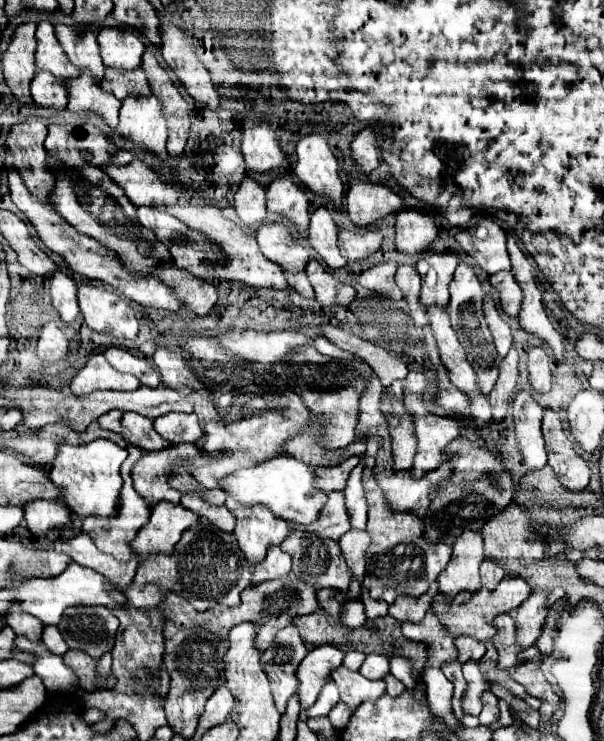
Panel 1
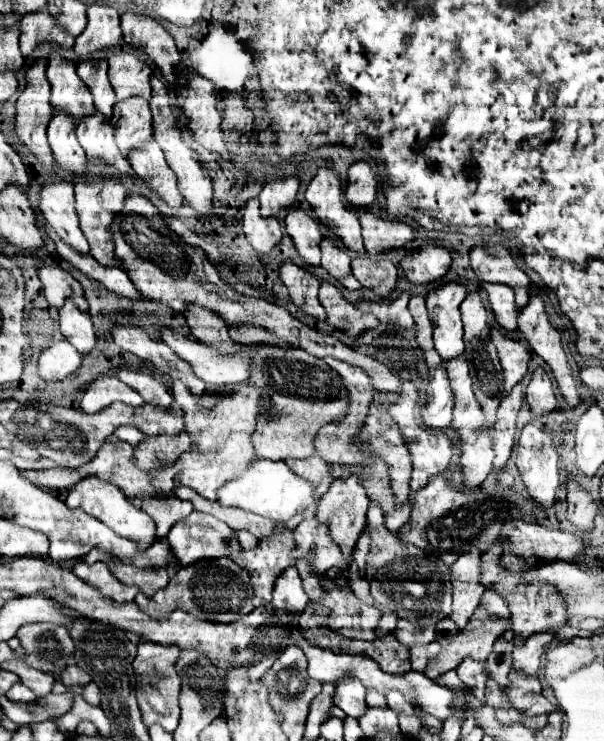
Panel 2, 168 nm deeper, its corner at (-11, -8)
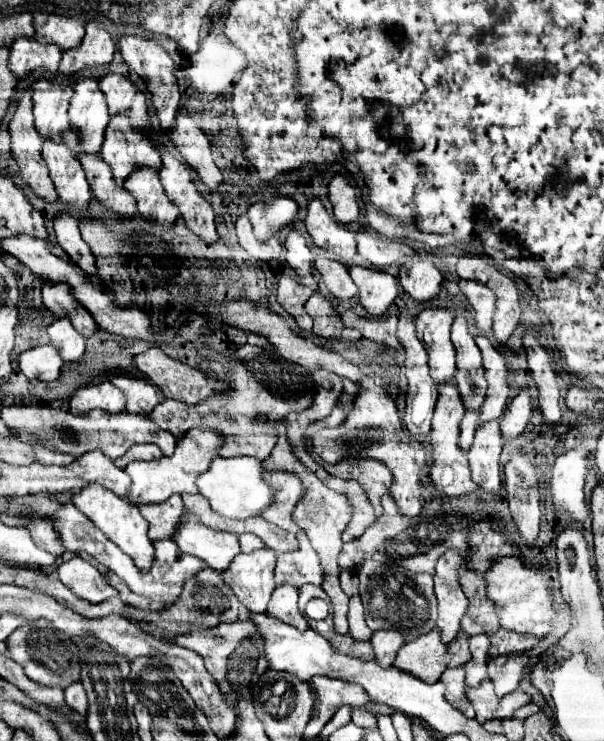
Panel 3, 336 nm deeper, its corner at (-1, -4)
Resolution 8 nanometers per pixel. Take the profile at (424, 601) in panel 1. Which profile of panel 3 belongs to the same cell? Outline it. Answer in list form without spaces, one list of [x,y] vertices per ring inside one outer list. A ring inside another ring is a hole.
[[[376,631],[370,639],[378,663],[386,665],[386,667],[392,665],[394,657],[396,657],[398,649],[404,645],[404,641],[406,641],[404,635],[398,631]]]

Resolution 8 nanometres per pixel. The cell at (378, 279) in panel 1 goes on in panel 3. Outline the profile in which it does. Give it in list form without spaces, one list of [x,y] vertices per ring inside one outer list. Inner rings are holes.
[[[352,317],[352,327],[360,331],[362,339],[382,343],[392,349],[402,349],[396,337],[396,317],[388,319],[364,319],[364,317]]]

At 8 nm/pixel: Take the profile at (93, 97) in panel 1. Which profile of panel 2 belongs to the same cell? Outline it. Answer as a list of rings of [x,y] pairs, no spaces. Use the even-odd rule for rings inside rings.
[[[90,113],[88,117],[84,117],[84,121],[78,121],[76,135],[88,157],[106,159],[120,173],[132,175],[132,167],[128,165],[128,159],[120,153],[116,145],[112,119],[100,117],[98,113]]]

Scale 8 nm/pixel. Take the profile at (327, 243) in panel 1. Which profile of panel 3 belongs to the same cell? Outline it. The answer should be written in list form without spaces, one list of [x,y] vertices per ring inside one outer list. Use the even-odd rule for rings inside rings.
[[[318,259],[316,269],[320,271],[320,275],[322,275],[322,279],[324,279],[324,283],[326,283],[326,287],[332,293],[334,299],[346,301],[346,299],[352,299],[358,293],[354,281],[350,279],[348,269],[342,263]]]

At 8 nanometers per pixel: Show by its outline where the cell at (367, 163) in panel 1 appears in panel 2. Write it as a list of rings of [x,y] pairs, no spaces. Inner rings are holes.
[[[356,161],[348,169],[348,187],[346,199],[354,207],[368,207],[376,201],[380,181],[376,177],[374,165],[370,161]]]

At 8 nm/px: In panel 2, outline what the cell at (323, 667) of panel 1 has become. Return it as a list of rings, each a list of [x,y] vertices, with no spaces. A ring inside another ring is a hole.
[[[344,677],[344,679],[336,681],[334,685],[336,685],[336,689],[334,689],[332,703],[336,707],[340,707],[346,715],[358,719],[366,711],[364,685],[360,685],[360,681],[356,681],[356,677]]]

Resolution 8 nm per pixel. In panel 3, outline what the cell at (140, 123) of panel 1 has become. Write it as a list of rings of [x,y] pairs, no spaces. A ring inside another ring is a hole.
[[[138,167],[126,179],[124,189],[130,191],[132,197],[136,199],[140,217],[144,221],[152,221],[152,223],[160,223],[164,227],[170,227],[180,219],[178,207],[174,207],[170,203],[170,199],[166,197],[156,169]]]

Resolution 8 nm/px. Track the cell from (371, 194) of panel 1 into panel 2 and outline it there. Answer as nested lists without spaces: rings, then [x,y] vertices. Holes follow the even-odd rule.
[[[368,209],[362,211],[360,223],[362,223],[364,247],[368,253],[382,253],[388,249],[404,247],[406,243],[418,239],[418,235],[414,235],[414,229],[408,223],[382,219],[380,213]]]

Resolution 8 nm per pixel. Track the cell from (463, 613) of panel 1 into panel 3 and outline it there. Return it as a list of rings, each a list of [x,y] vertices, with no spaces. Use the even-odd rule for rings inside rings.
[[[432,631],[402,645],[398,657],[394,659],[394,667],[404,673],[414,673],[414,677],[420,681],[434,683],[440,679],[442,671],[464,665],[468,661],[468,635],[460,633],[458,639],[446,645],[440,641],[438,631]]]

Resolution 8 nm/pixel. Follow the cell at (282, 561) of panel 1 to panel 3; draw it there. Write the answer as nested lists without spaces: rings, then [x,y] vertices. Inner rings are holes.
[[[282,585],[274,589],[268,603],[268,615],[282,623],[294,625],[300,631],[308,629],[308,623],[298,609],[298,591],[294,591],[294,587],[290,585]]]

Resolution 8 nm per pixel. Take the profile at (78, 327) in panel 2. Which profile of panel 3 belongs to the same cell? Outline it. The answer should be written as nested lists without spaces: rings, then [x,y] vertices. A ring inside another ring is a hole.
[[[56,319],[48,327],[50,343],[58,349],[64,361],[80,361],[84,355],[84,337],[66,319]]]

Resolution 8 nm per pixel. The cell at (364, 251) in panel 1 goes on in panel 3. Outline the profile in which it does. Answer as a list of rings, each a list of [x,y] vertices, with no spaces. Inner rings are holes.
[[[352,267],[350,275],[358,287],[358,301],[370,317],[384,317],[398,295],[398,281],[384,273],[364,267]]]

